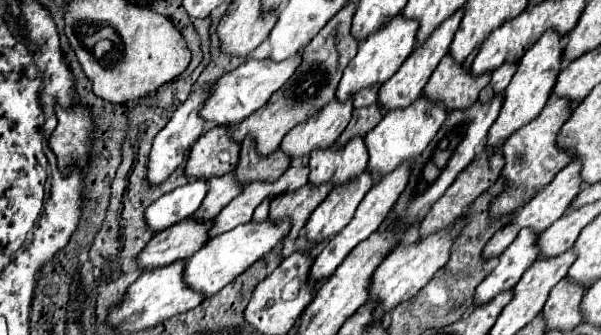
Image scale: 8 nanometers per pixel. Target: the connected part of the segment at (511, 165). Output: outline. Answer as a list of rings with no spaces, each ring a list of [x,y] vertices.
[[[550,98],[546,102],[546,106],[542,108],[542,112],[528,122],[526,126],[518,128],[502,146],[504,158],[506,158],[506,166],[502,170],[502,176],[508,180],[508,186],[504,188],[504,192],[492,202],[492,218],[500,218],[512,210],[518,210],[520,206],[524,206],[530,198],[536,196],[536,192],[540,192],[572,158],[570,152],[562,150],[558,146],[558,134],[562,124],[572,116],[574,106],[570,106],[572,102],[566,98]]]

